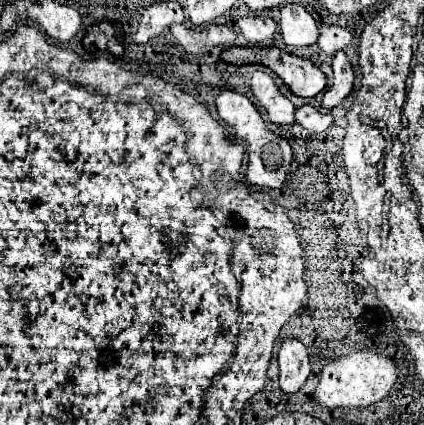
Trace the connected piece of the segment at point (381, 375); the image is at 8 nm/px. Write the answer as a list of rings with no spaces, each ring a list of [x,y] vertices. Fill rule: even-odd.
[[[358,350],[322,368],[320,382],[318,382],[318,386],[322,386],[322,392],[316,392],[316,400],[326,408],[370,406],[374,402],[380,402],[392,390],[396,380],[398,380],[398,366],[394,358],[380,354],[380,352]]]

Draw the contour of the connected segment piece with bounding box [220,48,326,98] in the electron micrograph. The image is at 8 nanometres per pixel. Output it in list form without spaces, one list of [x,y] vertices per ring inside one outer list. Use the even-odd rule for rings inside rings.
[[[228,48],[220,54],[228,64],[262,64],[276,72],[284,84],[304,98],[314,98],[326,86],[326,76],[318,66],[300,56],[292,56],[278,48]]]

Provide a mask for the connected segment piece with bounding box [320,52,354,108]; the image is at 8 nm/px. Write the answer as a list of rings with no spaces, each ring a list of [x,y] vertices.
[[[338,52],[334,56],[332,70],[334,70],[332,86],[322,96],[322,102],[320,102],[322,108],[332,108],[332,106],[340,104],[352,92],[352,86],[354,86],[354,70],[352,70],[352,64],[348,62],[344,52]]]

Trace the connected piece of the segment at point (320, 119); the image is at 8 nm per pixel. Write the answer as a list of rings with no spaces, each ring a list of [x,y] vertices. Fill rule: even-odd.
[[[300,106],[296,110],[296,122],[310,132],[324,132],[332,124],[332,116],[316,110],[314,106]]]

